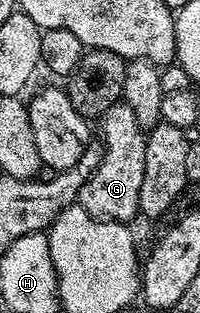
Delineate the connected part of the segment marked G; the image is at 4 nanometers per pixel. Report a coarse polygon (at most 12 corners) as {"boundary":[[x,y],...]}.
{"boundary":[[120,101],[100,118],[97,171],[78,193],[89,215],[139,213],[146,134]]}

